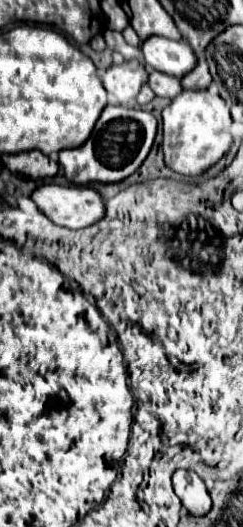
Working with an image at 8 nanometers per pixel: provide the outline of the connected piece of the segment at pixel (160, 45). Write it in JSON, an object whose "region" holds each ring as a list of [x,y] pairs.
{"region":[[[149,38],[141,44],[145,62],[159,72],[183,78],[195,68],[197,56],[187,42],[175,42],[167,38]]]}

